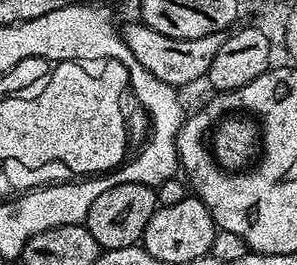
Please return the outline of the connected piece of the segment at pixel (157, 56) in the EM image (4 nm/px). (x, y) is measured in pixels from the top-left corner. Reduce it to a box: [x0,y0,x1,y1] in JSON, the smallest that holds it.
[123,20,226,88]

